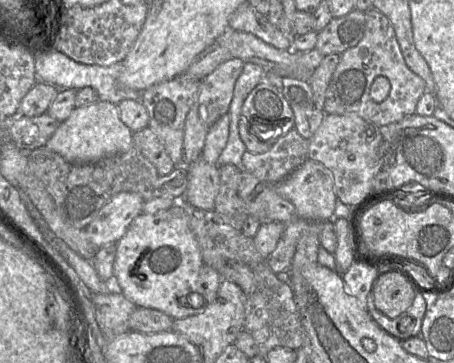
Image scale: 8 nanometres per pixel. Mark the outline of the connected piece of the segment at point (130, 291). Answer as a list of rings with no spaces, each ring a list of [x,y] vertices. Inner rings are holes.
[[[181,200],[175,201],[175,205],[167,210],[138,215],[116,247],[113,274],[117,280],[117,290],[137,307],[156,309],[172,319],[197,315],[207,308],[204,296],[202,307],[194,309],[187,305],[190,293],[201,294],[199,272],[204,262]]]

